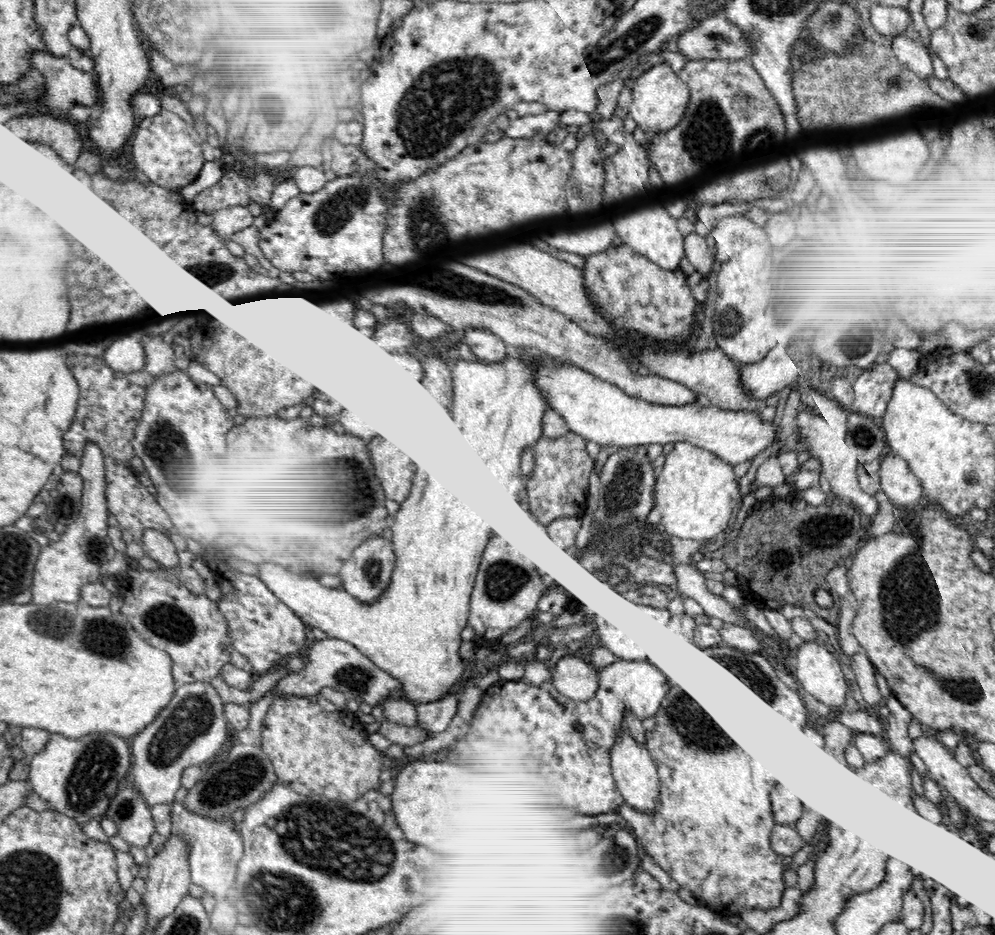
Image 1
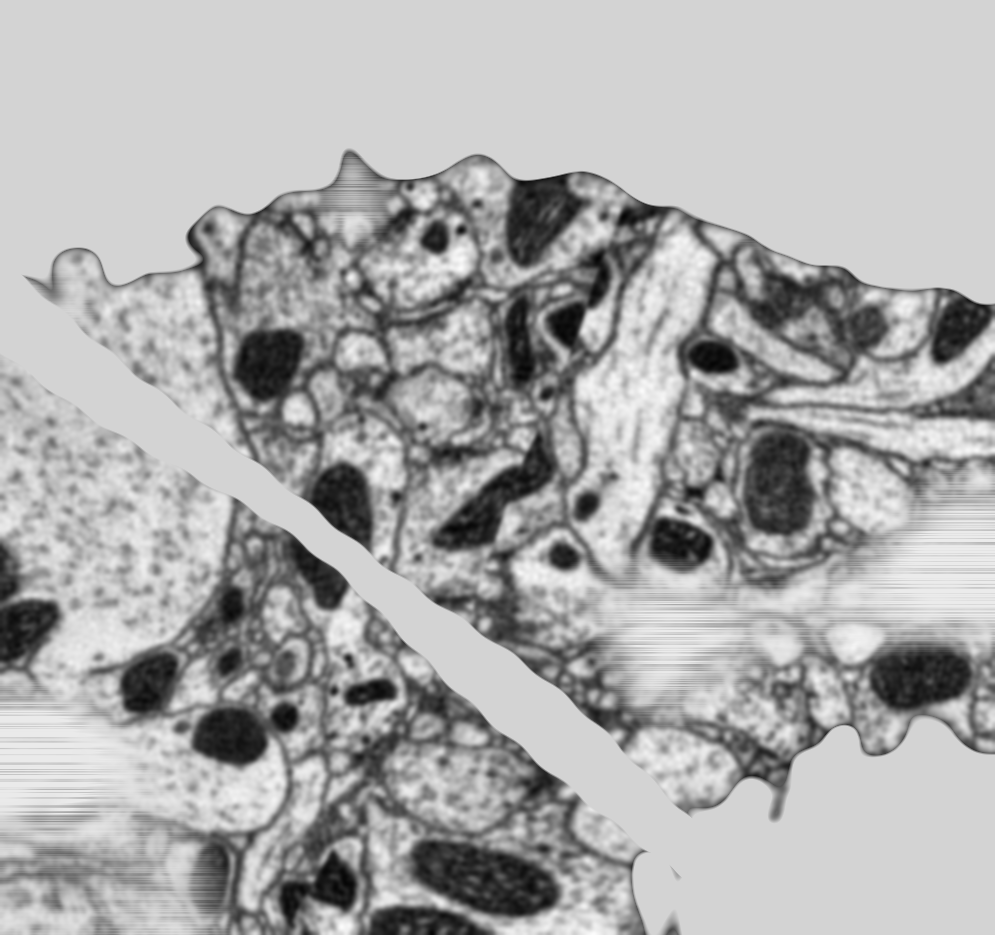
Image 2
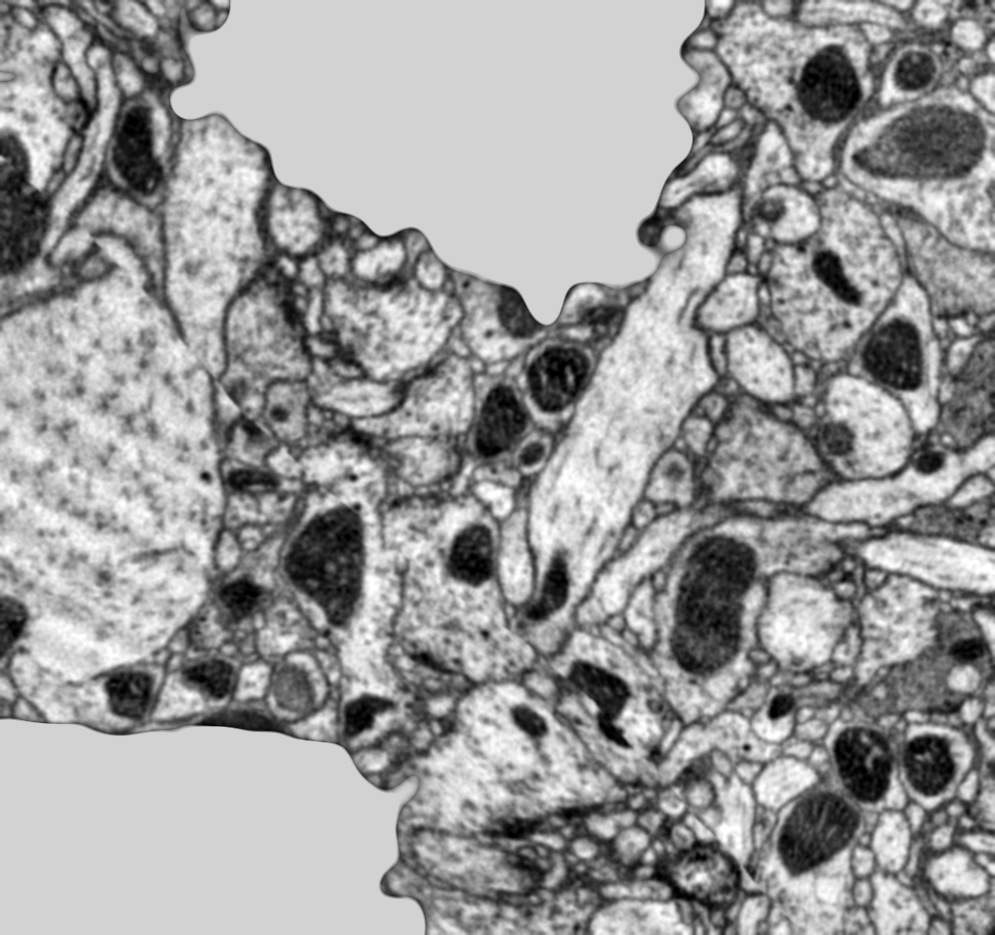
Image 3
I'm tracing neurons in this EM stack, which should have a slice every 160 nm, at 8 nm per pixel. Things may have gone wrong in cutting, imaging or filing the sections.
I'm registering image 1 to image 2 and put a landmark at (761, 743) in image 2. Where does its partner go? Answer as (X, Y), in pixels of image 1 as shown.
(562, 793)

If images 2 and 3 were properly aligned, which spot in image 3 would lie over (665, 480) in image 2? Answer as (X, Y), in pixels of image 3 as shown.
(585, 607)

